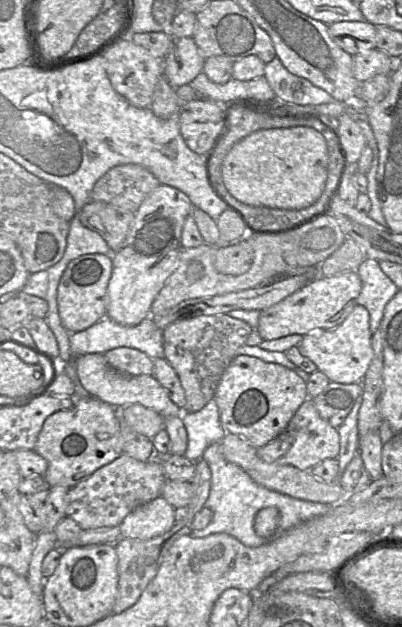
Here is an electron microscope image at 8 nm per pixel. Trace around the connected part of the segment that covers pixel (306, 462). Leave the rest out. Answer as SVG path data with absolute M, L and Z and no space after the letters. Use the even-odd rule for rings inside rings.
M311 397L297 409L283 432L266 445L257 448L258 456L264 462L292 465L307 471L327 458L337 459L339 451L340 436L337 428L321 418Z

